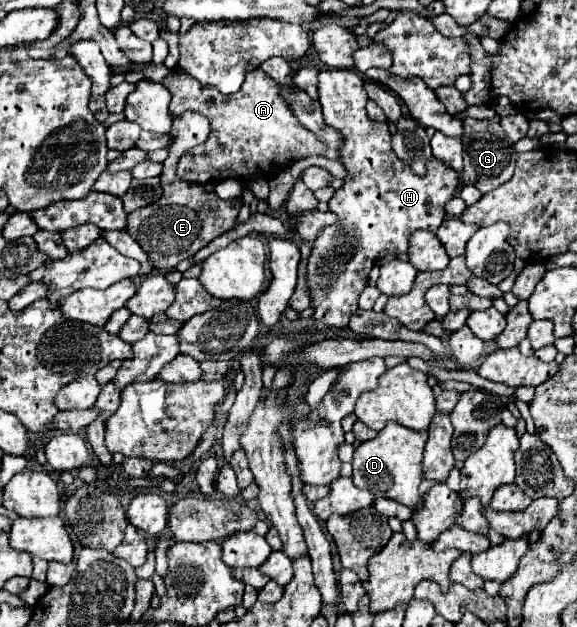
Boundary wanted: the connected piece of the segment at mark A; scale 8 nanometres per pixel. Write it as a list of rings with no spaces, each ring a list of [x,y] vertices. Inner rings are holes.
[[[173,68],[163,86],[173,96],[169,106],[171,118],[191,110],[203,114],[211,124],[209,138],[181,156],[177,164],[177,176],[181,180],[195,184],[219,184],[227,178],[241,178],[245,182],[255,178],[267,180],[281,172],[281,168],[309,156],[325,156],[327,152],[327,146],[311,130],[305,130],[305,126],[297,122],[297,116],[293,114],[289,102],[285,102],[279,84],[273,82],[273,78],[269,78],[261,68],[249,72],[241,90],[231,96],[225,96],[211,86],[201,86],[181,68]]]

